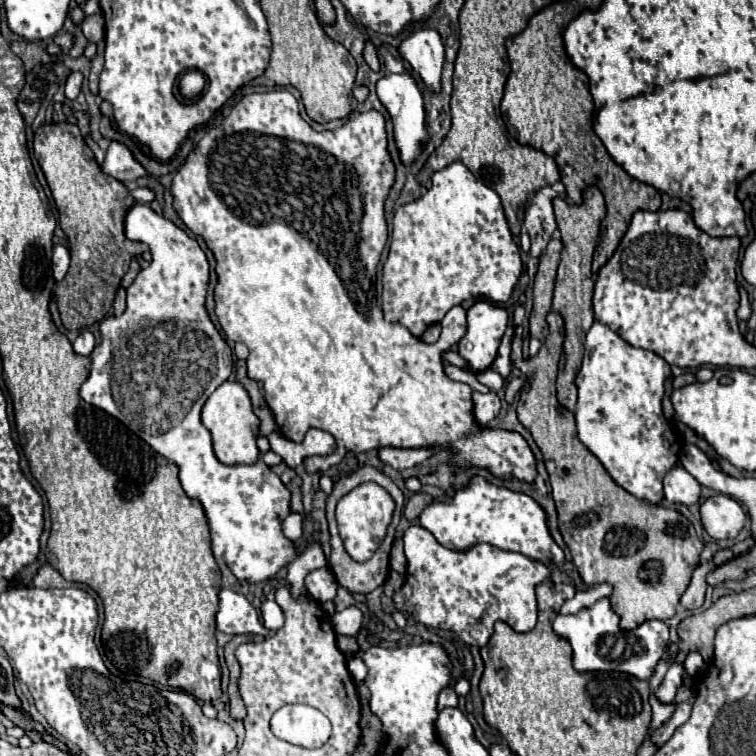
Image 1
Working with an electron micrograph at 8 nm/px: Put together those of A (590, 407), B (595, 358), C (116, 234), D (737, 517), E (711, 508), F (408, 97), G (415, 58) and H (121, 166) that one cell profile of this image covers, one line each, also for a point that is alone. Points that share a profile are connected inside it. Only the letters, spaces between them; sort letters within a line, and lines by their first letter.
A B
C
D E
F
G
H

